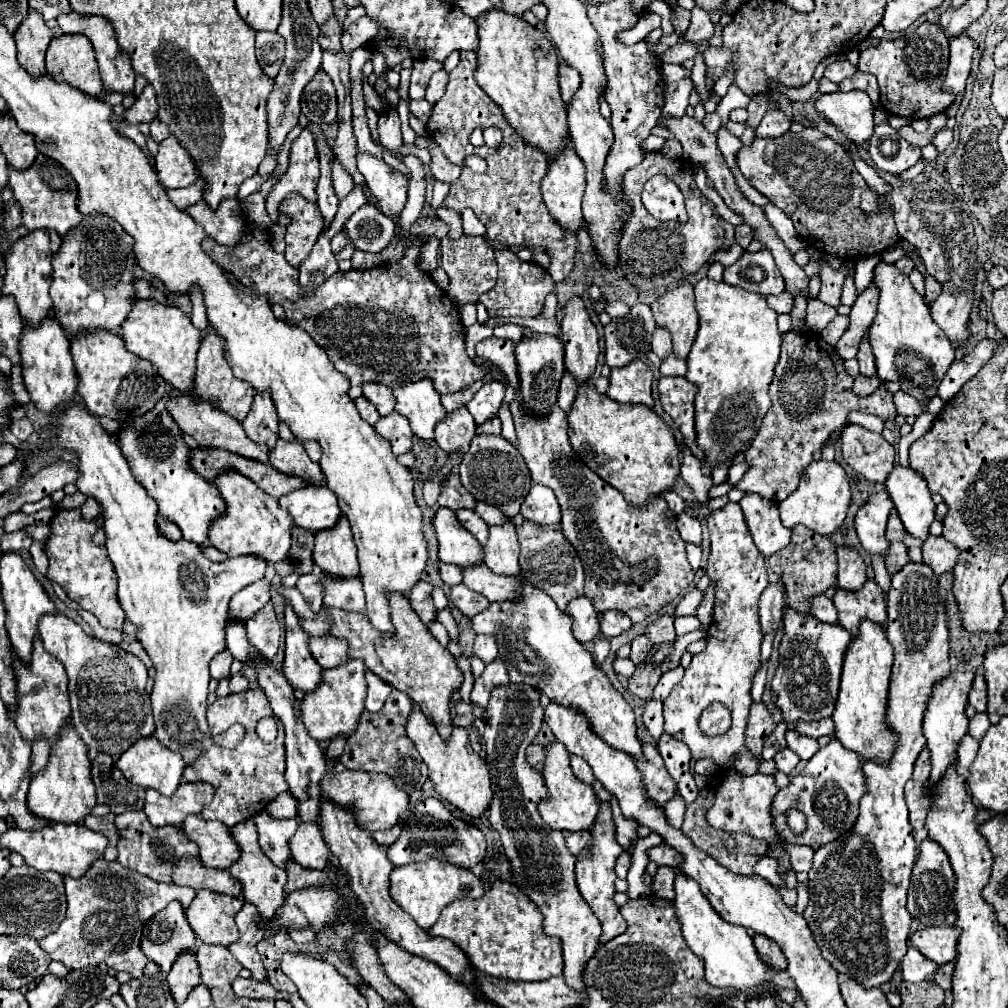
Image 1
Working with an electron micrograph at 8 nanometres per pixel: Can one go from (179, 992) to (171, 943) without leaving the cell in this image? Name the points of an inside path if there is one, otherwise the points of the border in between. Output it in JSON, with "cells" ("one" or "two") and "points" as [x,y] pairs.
{"cells":"two","points":[[165,975],[167,973],[170,973],[172,966],[176,963],[176,960],[179,959],[181,955],[184,955],[185,953],[195,953]]}

